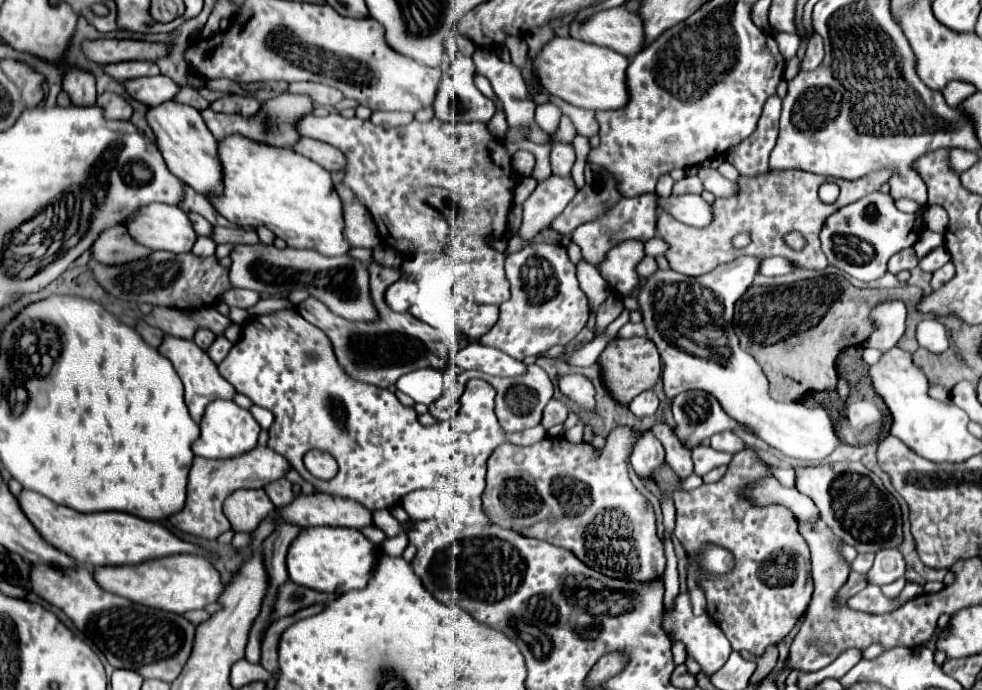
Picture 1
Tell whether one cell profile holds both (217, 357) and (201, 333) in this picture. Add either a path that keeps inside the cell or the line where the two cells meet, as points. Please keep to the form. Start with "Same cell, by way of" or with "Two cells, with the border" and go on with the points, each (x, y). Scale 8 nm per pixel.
Two cells, with the border (206, 351), (214, 343), (214, 340), (217, 336)

